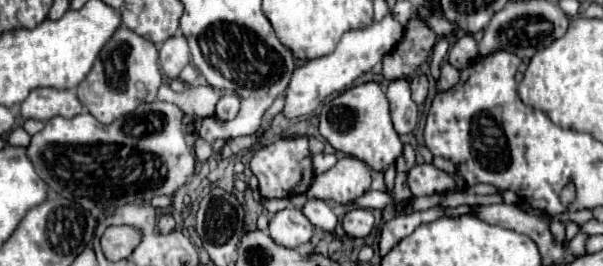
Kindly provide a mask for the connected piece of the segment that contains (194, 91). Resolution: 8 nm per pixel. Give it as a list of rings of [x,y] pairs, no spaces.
[[[166,83],[158,89],[158,99],[160,101],[168,101],[168,103],[174,103],[178,105],[186,115],[194,115],[194,117],[208,117],[214,113],[214,105],[218,103],[220,99],[220,91],[206,85],[206,87],[192,87],[192,85],[186,85],[184,91],[176,93],[172,91]]]

